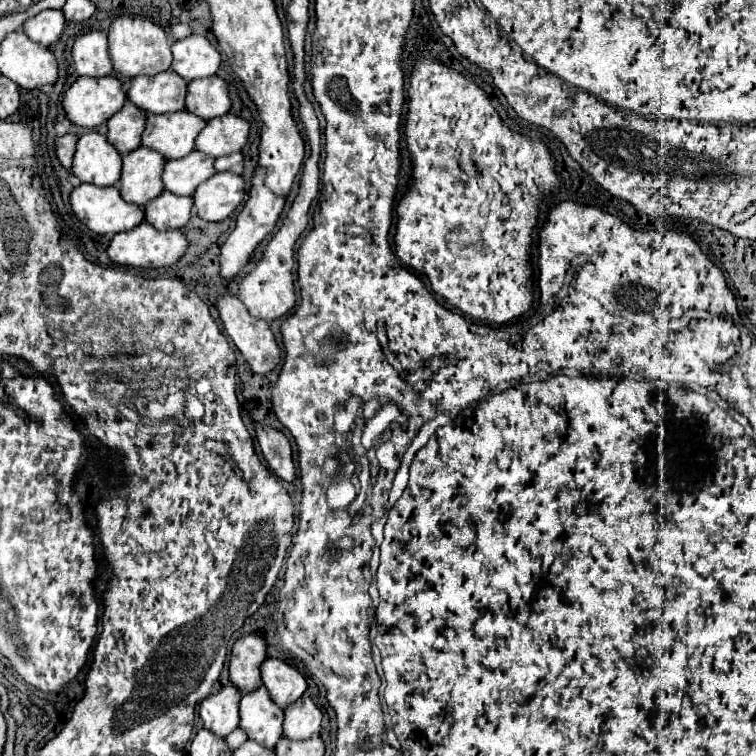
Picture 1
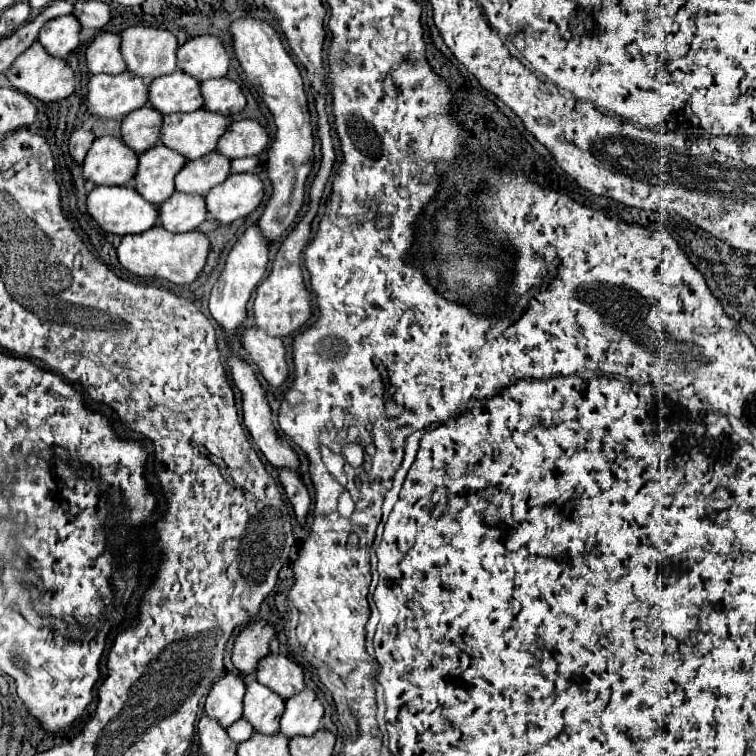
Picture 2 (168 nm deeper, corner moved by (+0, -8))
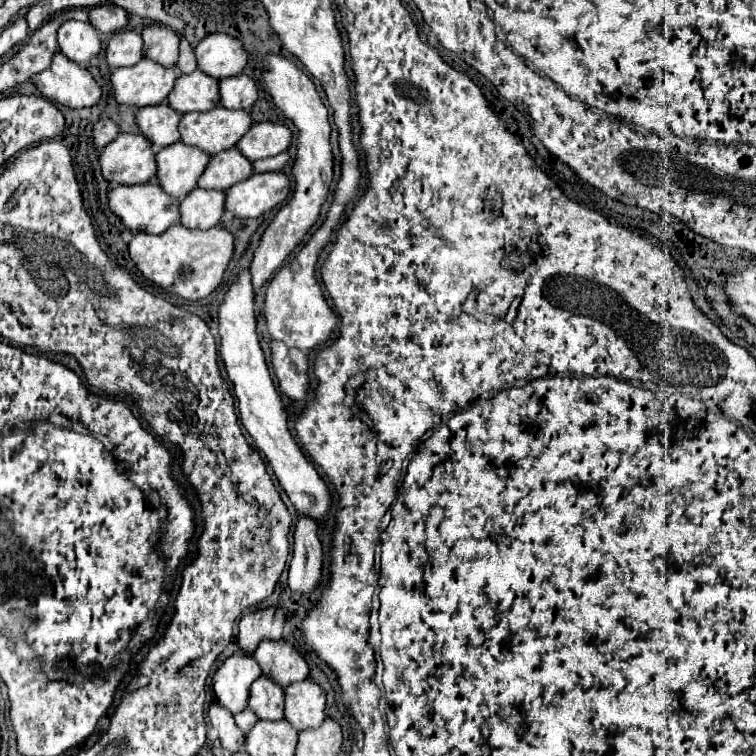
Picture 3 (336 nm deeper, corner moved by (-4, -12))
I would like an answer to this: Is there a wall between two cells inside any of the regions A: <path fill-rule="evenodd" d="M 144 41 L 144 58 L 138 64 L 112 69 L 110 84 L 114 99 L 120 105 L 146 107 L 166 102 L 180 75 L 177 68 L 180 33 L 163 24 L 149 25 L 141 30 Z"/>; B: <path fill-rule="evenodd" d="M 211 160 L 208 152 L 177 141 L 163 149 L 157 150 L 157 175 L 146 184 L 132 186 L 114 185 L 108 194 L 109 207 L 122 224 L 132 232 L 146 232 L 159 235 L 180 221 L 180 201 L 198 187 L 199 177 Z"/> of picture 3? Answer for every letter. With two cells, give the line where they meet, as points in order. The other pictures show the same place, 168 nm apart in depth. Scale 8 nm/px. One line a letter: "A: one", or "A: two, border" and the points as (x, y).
A: two, border (144, 57), (150, 58), (164, 66), (176, 63)
B: two, border (155, 178), (164, 191), (180, 200)

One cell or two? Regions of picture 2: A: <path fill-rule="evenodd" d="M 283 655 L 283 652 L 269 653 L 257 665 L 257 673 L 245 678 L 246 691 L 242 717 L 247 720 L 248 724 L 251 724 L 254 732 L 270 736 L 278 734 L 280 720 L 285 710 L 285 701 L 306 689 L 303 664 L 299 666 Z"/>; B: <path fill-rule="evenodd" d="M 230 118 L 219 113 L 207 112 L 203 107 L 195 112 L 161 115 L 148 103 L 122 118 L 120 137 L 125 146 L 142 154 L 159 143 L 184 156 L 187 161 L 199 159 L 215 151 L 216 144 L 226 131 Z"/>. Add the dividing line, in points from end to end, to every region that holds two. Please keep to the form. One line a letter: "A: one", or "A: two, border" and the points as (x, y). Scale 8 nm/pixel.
A: two, border (255, 676), (260, 683), (266, 685), (284, 701)
B: two, border (163, 115), (159, 126), (158, 142)

